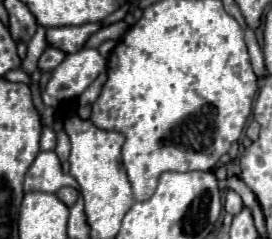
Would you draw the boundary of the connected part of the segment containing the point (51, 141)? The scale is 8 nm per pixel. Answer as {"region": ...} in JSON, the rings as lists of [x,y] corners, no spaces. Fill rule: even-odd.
{"region":[[[44,126],[44,130],[42,130],[40,148],[42,150],[54,150],[56,148],[56,132],[52,128],[48,128],[48,126]]]}

